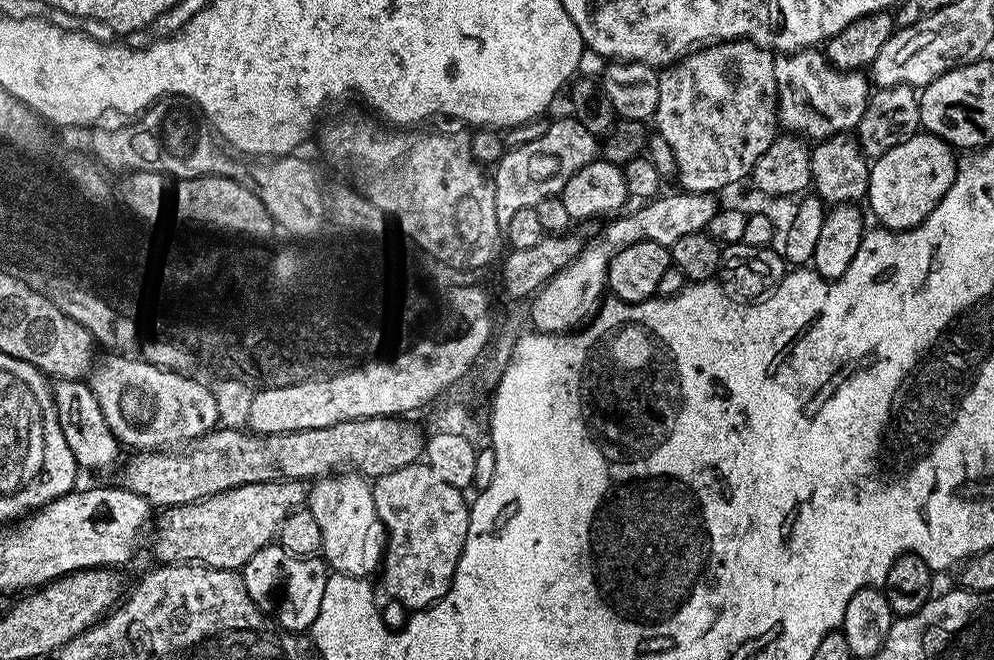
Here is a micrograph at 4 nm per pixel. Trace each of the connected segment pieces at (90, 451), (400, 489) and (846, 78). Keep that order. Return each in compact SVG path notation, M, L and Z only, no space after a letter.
M84 380L55 381L52 401L58 414L58 426L62 426L62 438L66 438L66 446L70 446L70 454L74 454L81 469L104 472L121 463L122 445L114 438L110 426L106 426L106 418L98 406L98 400Z
M417 462L394 470L385 476L375 477L372 484L372 493L374 494L374 506L376 507L377 521L388 531L388 549L384 552L384 588L390 595L396 596L396 600L400 604L405 604L408 610L419 610L421 608L431 608L436 601L441 600L446 594L446 590L452 585L452 579L456 573L456 563L464 549L466 542L466 530L468 529L468 509L469 501L464 501L465 493L461 489L450 486L450 482L442 482L442 478L438 478L438 474L434 474L434 470L430 470L430 466L426 462Z
M813 46L777 55L774 76L776 114L785 133L819 142L859 129L872 93L869 77L863 71L841 73L828 63L821 49Z

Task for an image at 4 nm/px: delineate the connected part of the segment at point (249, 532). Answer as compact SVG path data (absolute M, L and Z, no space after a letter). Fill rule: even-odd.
M268 480L264 484L247 484L246 486L238 486L230 489L229 492L219 492L213 496L207 496L204 500L198 500L194 504L180 504L177 508L163 509L155 517L154 529L156 528L156 541L152 544L152 552L157 556L160 564L204 564L208 568L230 568L233 570L243 569L246 562L250 562L250 558L254 558L254 554L258 554L258 550L267 548L269 544L277 539L280 524L286 517L296 509L305 507L308 499L309 489L303 480Z

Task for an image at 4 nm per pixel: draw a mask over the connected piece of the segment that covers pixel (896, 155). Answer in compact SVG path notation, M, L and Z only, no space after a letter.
M921 130L906 138L906 142L894 146L894 150L886 150L886 154L875 157L870 164L872 173L866 204L870 212L872 207L877 225L889 228L891 232L917 228L935 208L940 207L946 190L950 190L958 167L955 155L952 145Z

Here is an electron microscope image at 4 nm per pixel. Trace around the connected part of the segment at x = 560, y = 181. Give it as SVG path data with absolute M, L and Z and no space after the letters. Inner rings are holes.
M574 118L567 119L554 121L541 136L536 136L517 148L509 147L504 157L494 165L492 185L496 187L494 206L497 224L506 226L518 210L535 208L538 202L542 202L542 198L559 196L566 182L578 170L597 159L598 137L590 134L590 130L582 126L582 122Z

